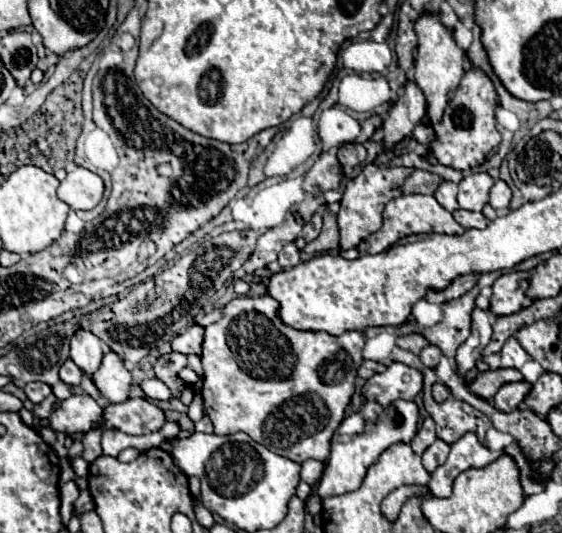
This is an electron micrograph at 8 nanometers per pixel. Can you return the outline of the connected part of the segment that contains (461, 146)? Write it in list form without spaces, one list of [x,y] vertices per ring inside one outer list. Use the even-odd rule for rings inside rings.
[[[469,69],[455,91],[455,97],[449,101],[443,121],[433,125],[437,141],[431,145],[431,151],[437,157],[437,161],[457,171],[469,171],[483,165],[487,161],[487,155],[501,141],[501,135],[495,129],[495,107],[497,93],[491,79],[479,69]]]

